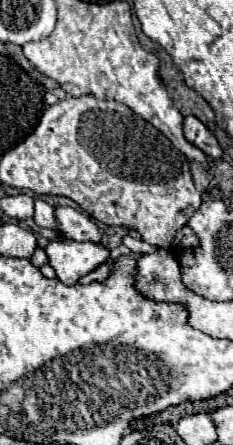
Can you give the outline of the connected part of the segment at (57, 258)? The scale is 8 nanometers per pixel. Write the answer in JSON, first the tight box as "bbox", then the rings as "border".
{"bbox":[46,240,110,284],"border":[[[54,240],[46,246],[46,256],[62,284],[76,284],[84,274],[106,262],[110,252],[94,242]]]}

